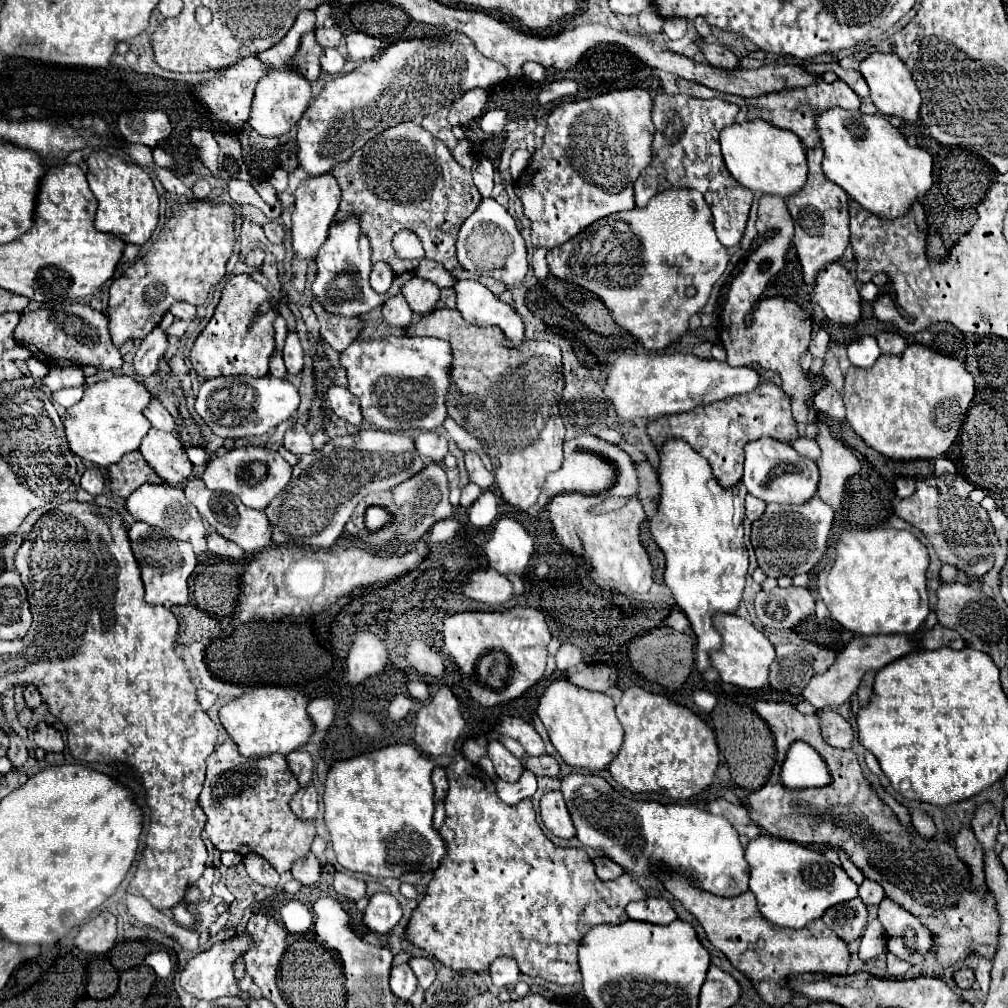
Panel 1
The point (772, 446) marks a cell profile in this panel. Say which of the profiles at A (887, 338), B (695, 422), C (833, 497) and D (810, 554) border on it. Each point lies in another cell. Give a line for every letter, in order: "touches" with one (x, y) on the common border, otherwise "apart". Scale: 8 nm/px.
A: apart
B: touches (758, 439)
C: touches (819, 476)
D: touches (791, 503)

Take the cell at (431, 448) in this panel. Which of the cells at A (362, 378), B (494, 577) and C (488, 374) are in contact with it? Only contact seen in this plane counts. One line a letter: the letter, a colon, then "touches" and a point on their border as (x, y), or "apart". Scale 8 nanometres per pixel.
A: touches (427, 430)
B: apart
C: apart

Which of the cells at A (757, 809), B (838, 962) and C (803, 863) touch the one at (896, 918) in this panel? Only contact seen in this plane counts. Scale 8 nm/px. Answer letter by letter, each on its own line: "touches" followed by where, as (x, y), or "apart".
A: touches (916, 917)
B: apart
C: apart

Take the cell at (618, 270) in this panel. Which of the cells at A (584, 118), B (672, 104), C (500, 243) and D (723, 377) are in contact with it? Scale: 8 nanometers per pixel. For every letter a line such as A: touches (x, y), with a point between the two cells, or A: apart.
A: touches (589, 225)
B: touches (704, 199)
C: apart
D: touches (653, 351)

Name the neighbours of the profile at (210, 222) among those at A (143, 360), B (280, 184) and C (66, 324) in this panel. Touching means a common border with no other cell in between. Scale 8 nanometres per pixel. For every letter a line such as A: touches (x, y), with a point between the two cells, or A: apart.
A: touches (148, 332)
B: apart
C: touches (109, 331)

